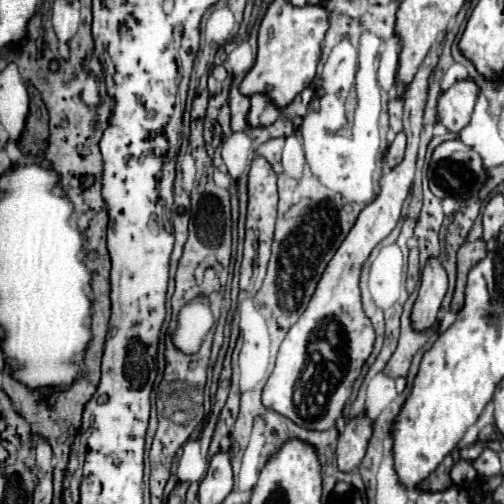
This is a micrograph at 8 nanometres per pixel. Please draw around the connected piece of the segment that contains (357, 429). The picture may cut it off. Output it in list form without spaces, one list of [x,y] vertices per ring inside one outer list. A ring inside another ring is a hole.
[[[366,414],[352,418],[346,424],[344,432],[338,438],[338,448],[336,448],[338,468],[342,472],[350,472],[362,462],[370,436],[372,436],[372,424],[366,418]]]

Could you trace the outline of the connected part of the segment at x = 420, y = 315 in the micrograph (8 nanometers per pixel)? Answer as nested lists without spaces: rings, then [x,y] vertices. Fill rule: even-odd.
[[[438,258],[428,260],[426,268],[422,270],[422,282],[418,290],[418,298],[412,308],[412,328],[416,332],[426,332],[436,324],[436,312],[442,304],[442,298],[448,288],[446,270],[442,268]]]

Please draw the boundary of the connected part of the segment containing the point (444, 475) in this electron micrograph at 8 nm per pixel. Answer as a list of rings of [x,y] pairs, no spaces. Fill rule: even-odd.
[[[448,456],[442,466],[438,466],[438,470],[434,474],[430,474],[418,488],[420,490],[446,490],[448,486],[452,486],[452,480],[450,480],[450,468],[452,468],[454,460],[452,456]]]

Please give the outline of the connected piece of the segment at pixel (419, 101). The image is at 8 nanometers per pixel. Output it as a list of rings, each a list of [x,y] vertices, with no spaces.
[[[430,52],[404,94],[404,134],[408,138],[404,160],[390,174],[380,178],[378,196],[358,214],[356,224],[328,262],[308,302],[308,308],[288,330],[278,350],[276,368],[262,390],[264,408],[286,416],[302,428],[328,430],[336,424],[346,400],[352,394],[352,386],[362,370],[362,364],[372,354],[376,334],[370,318],[362,310],[358,288],[360,270],[372,248],[394,230],[400,218],[402,204],[410,192],[416,168],[418,136],[422,130],[422,116],[426,106],[428,76],[434,70],[436,62],[438,56]]]

